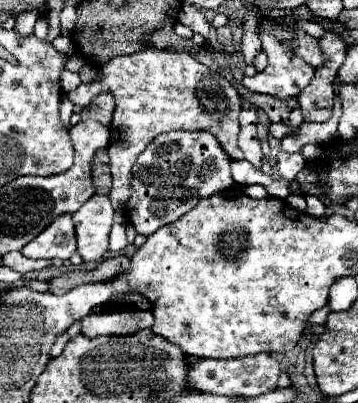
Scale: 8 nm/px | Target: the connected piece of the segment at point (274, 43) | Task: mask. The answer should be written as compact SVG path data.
M262 30L260 42L268 54L268 66L254 78L244 76L242 84L258 94L270 94L276 98L294 98L304 86L310 84L314 68L292 52L292 46L284 44L276 34Z

